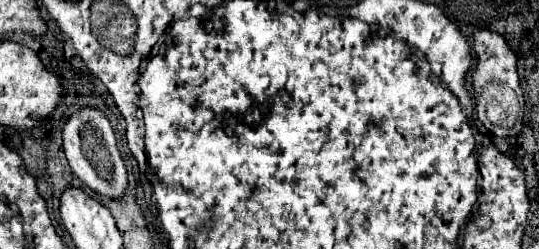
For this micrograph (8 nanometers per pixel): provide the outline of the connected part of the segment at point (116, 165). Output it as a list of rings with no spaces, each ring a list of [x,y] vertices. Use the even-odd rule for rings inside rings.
[[[87,108],[77,114],[73,114],[63,128],[63,150],[67,154],[71,172],[83,182],[83,186],[91,188],[93,192],[107,196],[111,200],[121,200],[127,192],[129,180],[127,180],[127,166],[121,158],[115,142],[113,128],[107,118],[103,118],[103,112]]]

